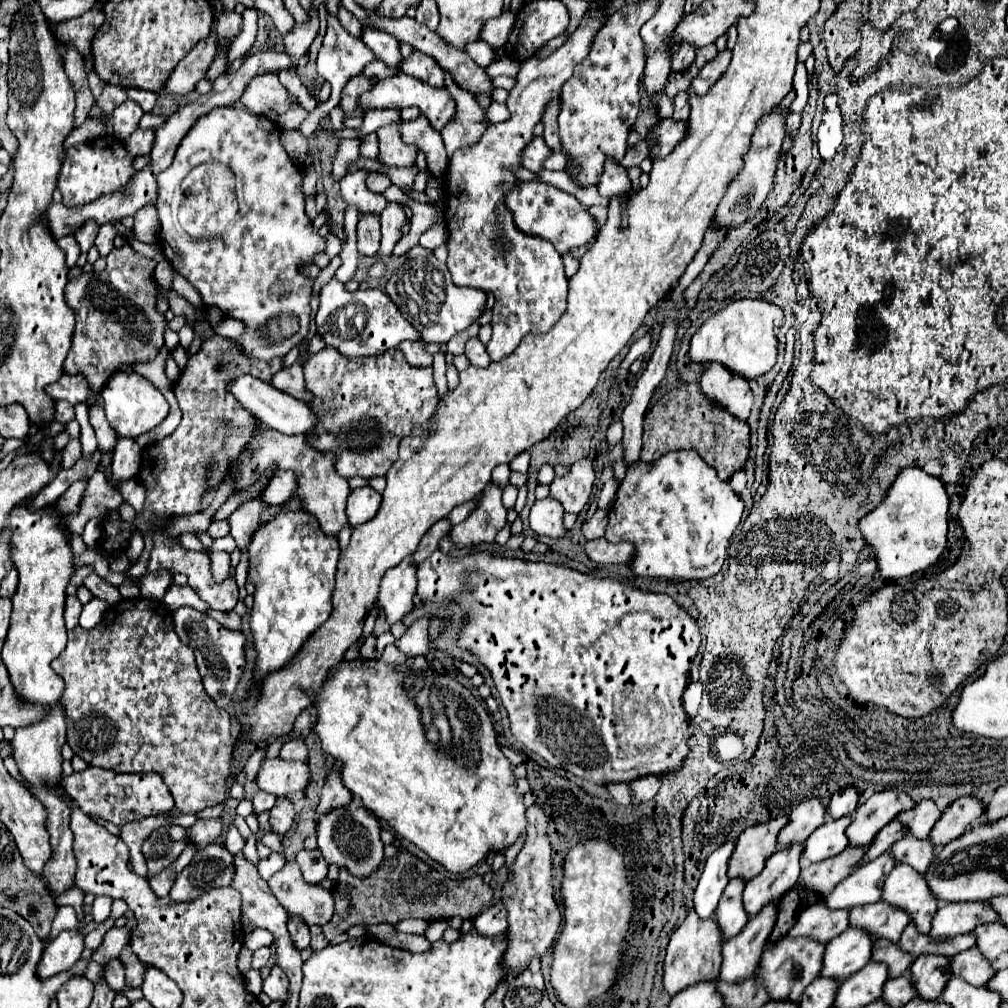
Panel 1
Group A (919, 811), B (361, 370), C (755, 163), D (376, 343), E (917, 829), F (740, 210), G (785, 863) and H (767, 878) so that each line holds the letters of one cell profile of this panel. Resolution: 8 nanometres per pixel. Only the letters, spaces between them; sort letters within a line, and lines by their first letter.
A E
B
C F
D
G H

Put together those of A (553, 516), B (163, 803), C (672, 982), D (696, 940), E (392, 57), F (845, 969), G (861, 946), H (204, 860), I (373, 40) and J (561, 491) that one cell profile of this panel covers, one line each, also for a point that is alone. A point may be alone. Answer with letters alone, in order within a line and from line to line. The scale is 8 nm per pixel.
A
B
C D
E I
F G
H
J

